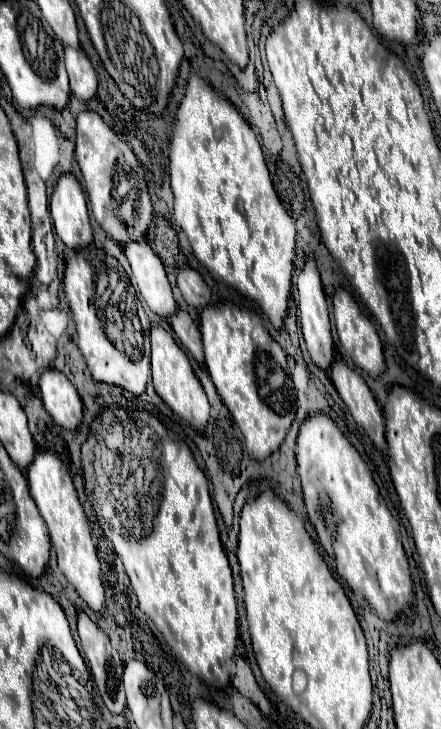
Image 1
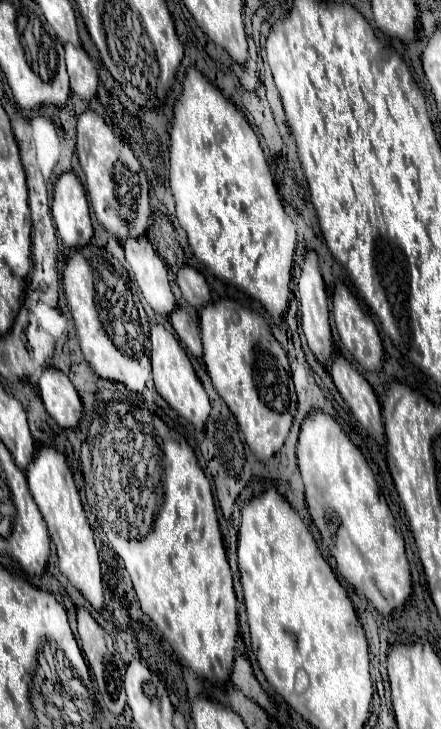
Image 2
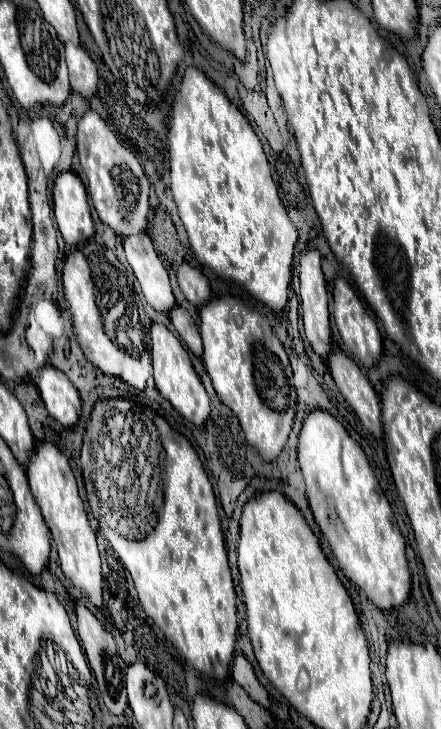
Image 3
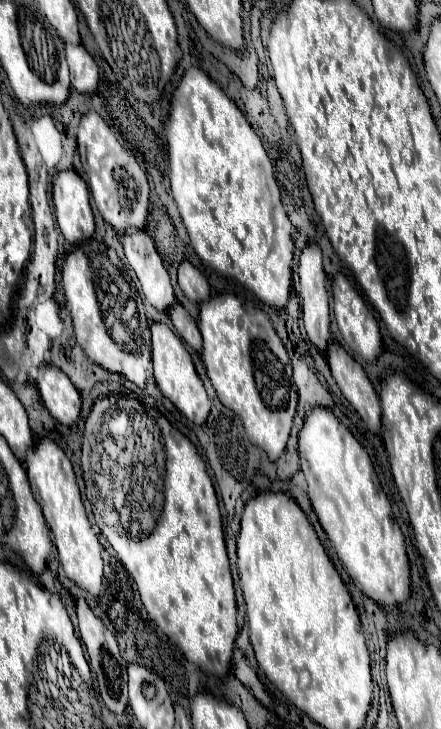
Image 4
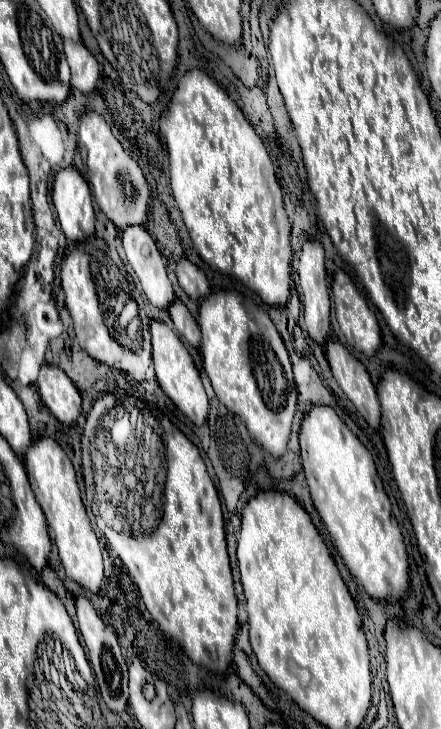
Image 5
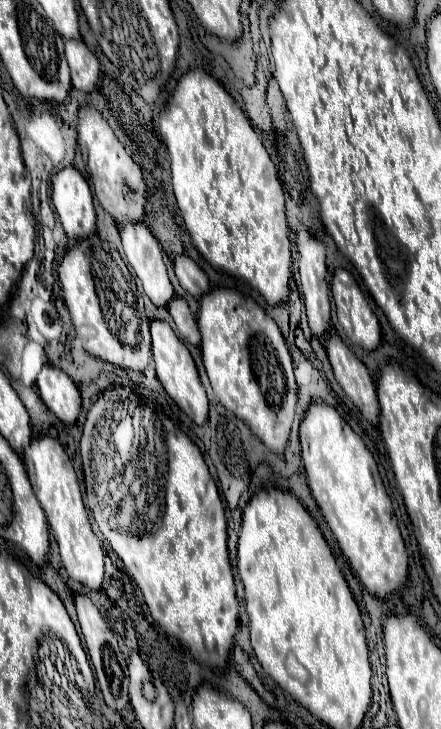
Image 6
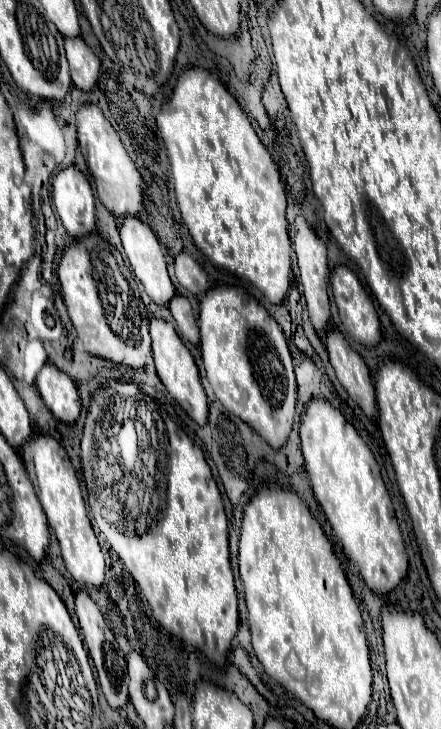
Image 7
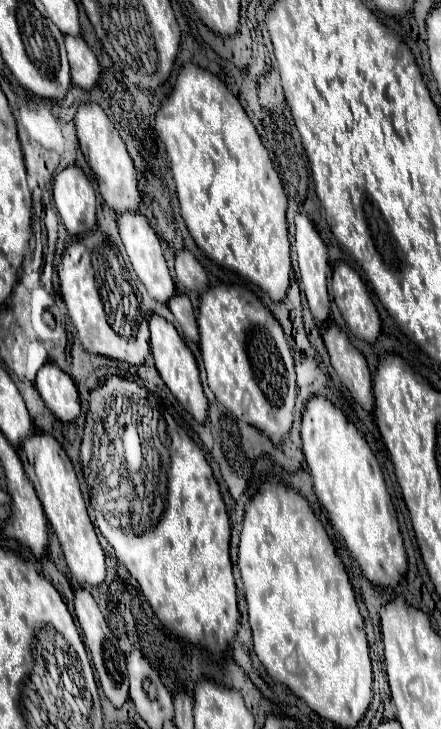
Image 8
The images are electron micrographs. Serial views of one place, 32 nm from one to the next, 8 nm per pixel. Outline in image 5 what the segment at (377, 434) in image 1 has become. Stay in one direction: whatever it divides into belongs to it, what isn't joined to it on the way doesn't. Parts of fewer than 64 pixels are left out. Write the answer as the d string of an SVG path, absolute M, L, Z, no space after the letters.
M336 340L326 344L326 358L332 368L332 374L346 394L346 398L356 406L362 418L372 430L380 428L380 402L376 390L370 382L366 368Z

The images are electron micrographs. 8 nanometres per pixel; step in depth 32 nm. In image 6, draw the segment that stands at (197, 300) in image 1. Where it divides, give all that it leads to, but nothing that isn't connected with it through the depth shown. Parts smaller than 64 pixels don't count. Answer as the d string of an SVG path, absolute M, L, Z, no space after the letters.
M182 254L182 256L176 258L174 272L176 272L176 278L178 278L180 286L182 286L188 294L192 294L194 298L202 298L202 296L210 290L208 276L204 274L204 270L202 270L194 260L188 258L186 254Z

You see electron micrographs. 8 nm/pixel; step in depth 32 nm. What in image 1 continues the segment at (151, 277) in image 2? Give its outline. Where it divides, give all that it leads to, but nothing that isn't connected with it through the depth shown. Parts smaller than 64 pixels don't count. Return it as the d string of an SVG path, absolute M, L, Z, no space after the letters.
M146 240L128 242L124 248L124 254L132 266L136 286L142 298L146 300L148 308L162 318L170 318L178 306L174 302L172 288L168 284L166 270L160 258L152 252Z

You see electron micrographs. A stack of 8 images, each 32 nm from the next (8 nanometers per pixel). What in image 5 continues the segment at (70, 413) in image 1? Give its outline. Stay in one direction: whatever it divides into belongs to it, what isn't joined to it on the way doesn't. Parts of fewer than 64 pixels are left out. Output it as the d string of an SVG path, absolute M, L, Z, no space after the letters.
M44 364L36 380L42 402L48 406L52 416L62 424L72 424L80 416L82 398L72 380L58 366Z

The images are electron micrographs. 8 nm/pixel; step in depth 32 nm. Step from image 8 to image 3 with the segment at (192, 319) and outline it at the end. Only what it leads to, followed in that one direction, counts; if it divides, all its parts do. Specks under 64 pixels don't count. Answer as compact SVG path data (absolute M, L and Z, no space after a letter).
M174 306L170 310L170 322L172 326L176 328L178 336L184 340L184 344L196 354L196 356L202 356L202 340L200 340L200 332L198 332L198 326L194 324L192 316L180 308L180 306Z

